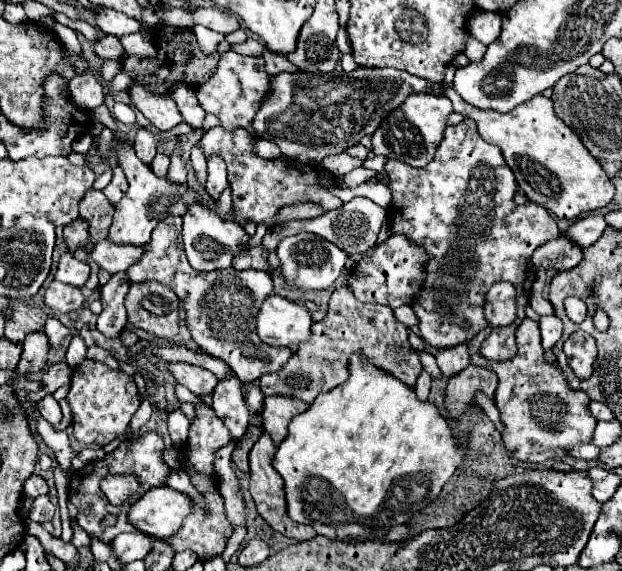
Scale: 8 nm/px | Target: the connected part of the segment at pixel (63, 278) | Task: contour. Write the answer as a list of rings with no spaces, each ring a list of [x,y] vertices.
[[[66,252],[62,258],[60,258],[60,264],[58,264],[58,270],[56,270],[56,280],[58,282],[64,282],[64,284],[70,284],[74,288],[82,288],[86,284],[90,276],[90,266],[76,260],[70,252]]]

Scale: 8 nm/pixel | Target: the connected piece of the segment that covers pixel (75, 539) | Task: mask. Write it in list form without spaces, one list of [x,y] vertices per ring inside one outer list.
[[[70,518],[70,526],[72,526],[72,544],[82,550],[82,548],[90,548],[90,536],[88,532],[84,532],[78,524],[76,524],[76,518]]]

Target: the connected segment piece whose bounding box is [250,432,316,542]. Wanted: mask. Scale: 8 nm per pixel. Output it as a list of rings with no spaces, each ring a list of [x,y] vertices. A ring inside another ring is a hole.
[[[262,432],[260,440],[254,444],[254,448],[250,450],[250,494],[256,502],[256,508],[258,508],[258,514],[278,532],[282,532],[284,536],[288,538],[294,538],[294,540],[300,540],[300,542],[306,542],[306,540],[312,540],[316,538],[316,532],[304,524],[296,524],[288,518],[286,514],[286,500],[284,500],[284,480],[280,478],[280,474],[276,474],[276,470],[272,468],[272,460],[274,460],[274,454],[276,454],[276,446],[272,444],[268,432]]]

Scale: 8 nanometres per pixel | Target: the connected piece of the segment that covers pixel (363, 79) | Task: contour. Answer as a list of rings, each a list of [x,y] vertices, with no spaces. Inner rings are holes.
[[[356,68],[354,72],[334,70],[328,74],[312,74],[312,72],[280,72],[270,78],[270,90],[264,96],[260,110],[256,112],[252,126],[258,138],[276,142],[282,148],[282,154],[290,160],[306,162],[306,164],[318,164],[326,156],[342,154],[346,148],[360,144],[364,136],[372,136],[376,128],[382,124],[382,120],[396,110],[410,94],[444,94],[446,84],[434,84],[426,78],[412,76],[404,70],[396,68]]]

